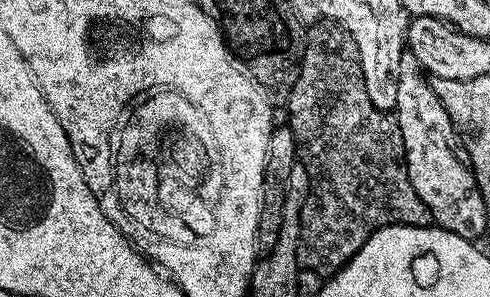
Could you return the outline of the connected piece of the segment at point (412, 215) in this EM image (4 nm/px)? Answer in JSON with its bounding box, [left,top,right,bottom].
[285,19,432,279]

